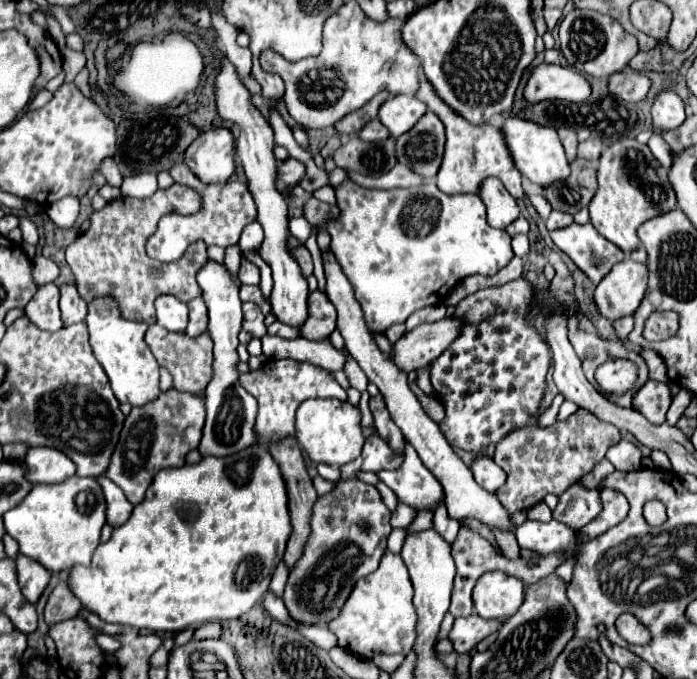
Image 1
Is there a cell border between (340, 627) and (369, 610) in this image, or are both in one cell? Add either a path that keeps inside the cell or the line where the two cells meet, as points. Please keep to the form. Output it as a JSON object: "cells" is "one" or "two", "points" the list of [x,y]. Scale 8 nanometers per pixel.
{"cells":"one","points":[[347,611]]}

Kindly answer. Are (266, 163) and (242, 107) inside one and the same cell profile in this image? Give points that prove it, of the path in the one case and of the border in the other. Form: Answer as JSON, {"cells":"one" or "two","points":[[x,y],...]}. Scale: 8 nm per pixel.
{"cells":"one","points":[[259,137]]}

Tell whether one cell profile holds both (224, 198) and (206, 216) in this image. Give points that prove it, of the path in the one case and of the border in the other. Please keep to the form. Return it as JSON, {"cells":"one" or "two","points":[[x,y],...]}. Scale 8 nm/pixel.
{"cells":"one","points":[[222,207]]}

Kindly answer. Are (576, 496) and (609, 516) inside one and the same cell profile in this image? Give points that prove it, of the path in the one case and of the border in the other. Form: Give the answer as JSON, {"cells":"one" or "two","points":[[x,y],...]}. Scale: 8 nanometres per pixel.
{"cells":"two","points":[[581,529],[600,515],[603,508],[600,498],[601,491]]}

